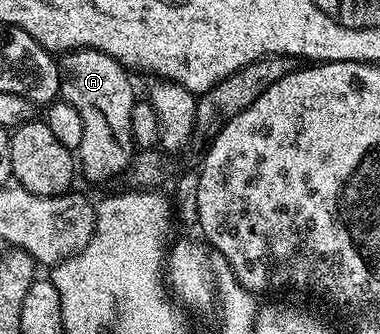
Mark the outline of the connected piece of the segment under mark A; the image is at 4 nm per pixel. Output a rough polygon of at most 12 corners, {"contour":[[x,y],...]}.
{"contour":[[96,48],[60,55],[59,90],[85,122],[93,180],[136,155],[128,69]]}

